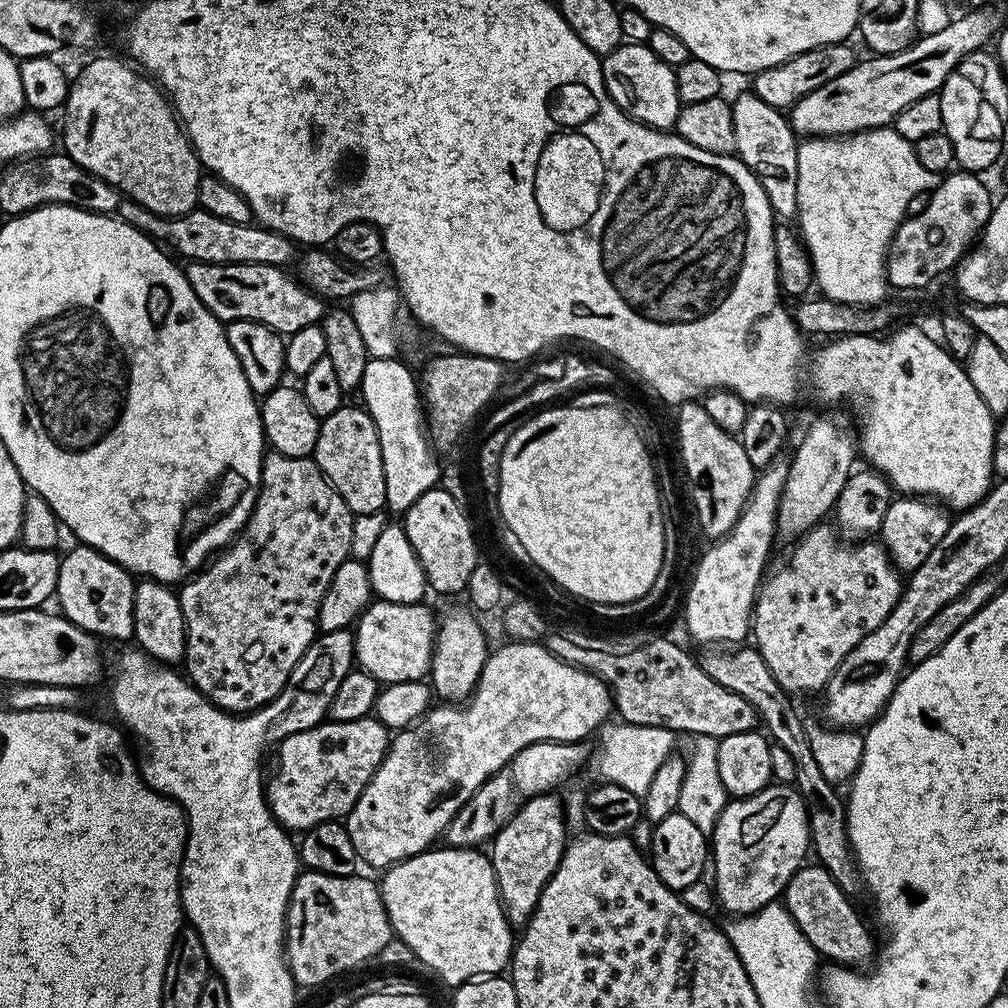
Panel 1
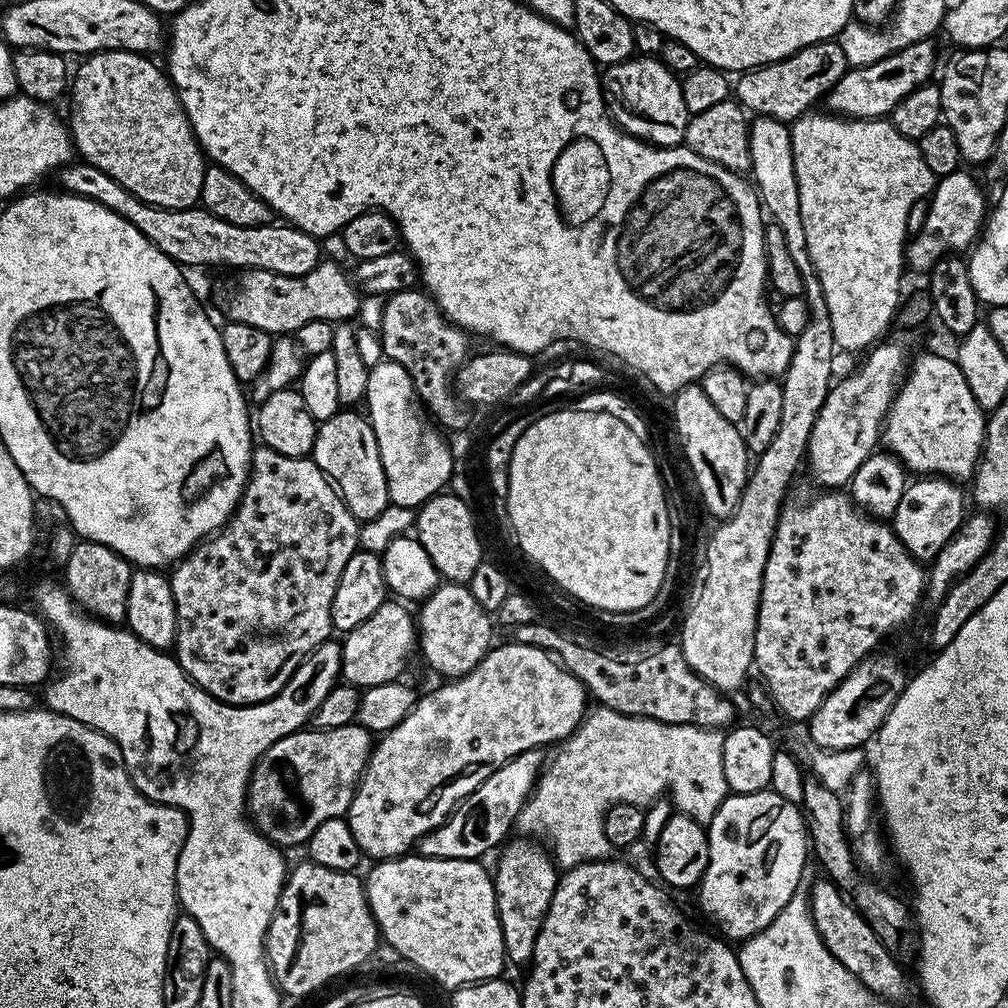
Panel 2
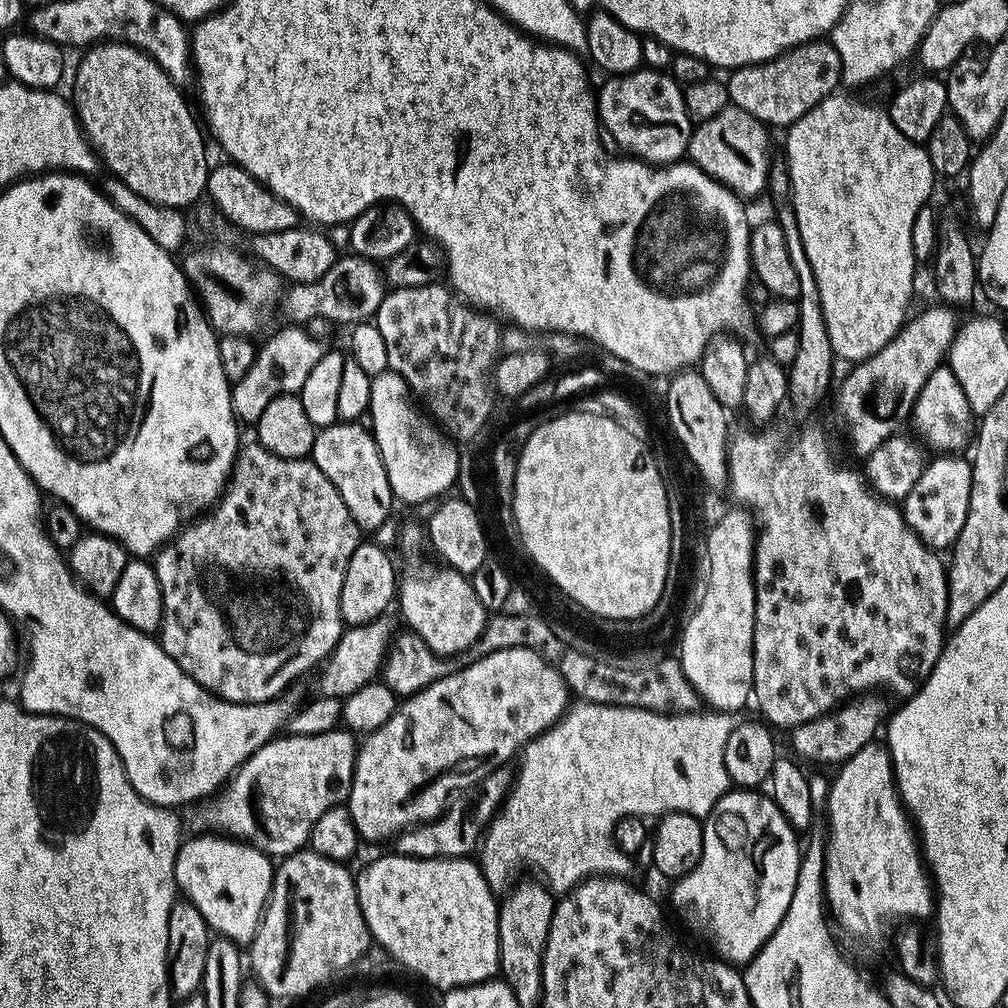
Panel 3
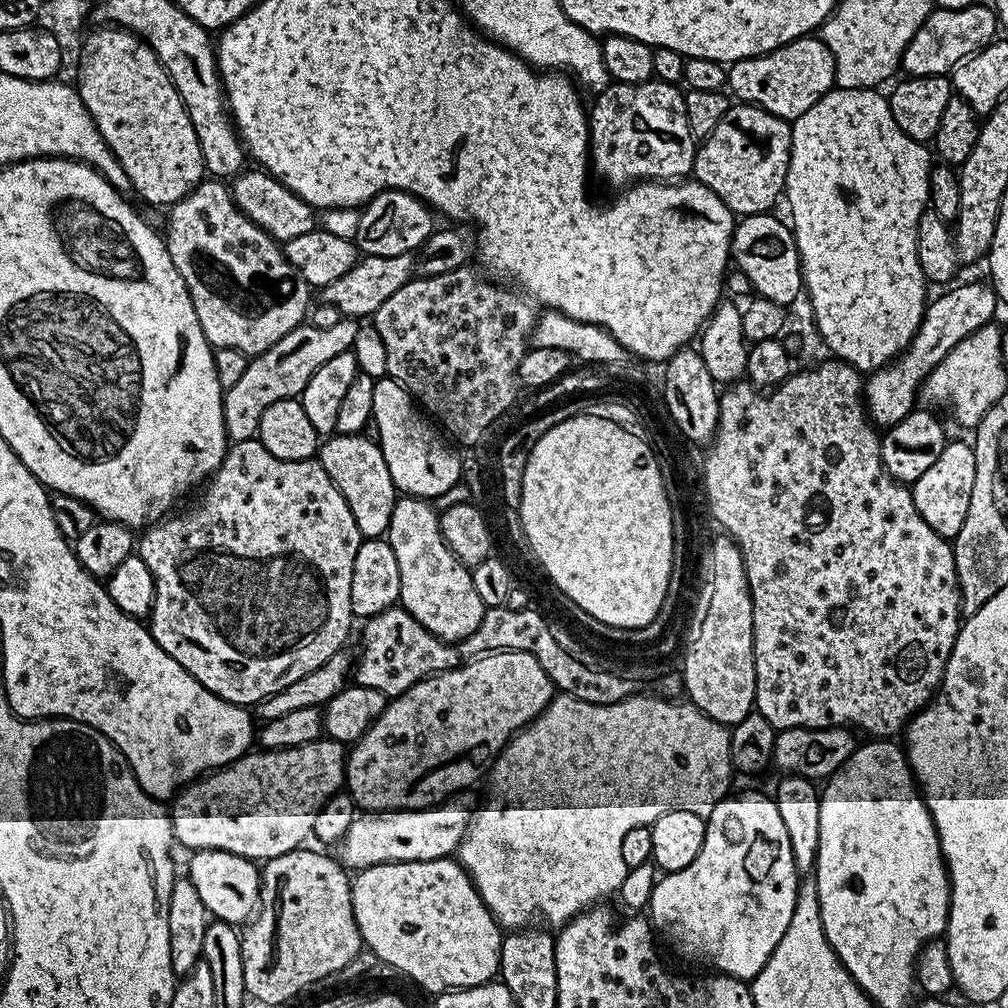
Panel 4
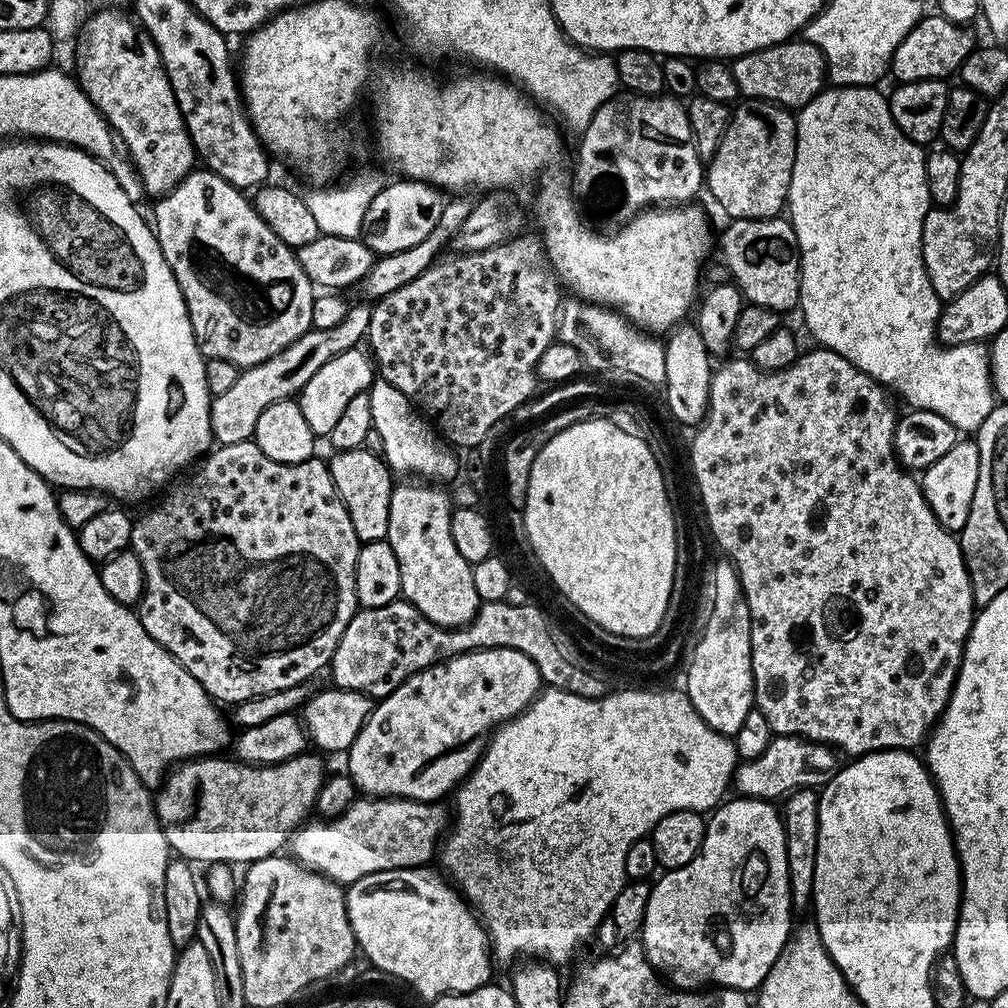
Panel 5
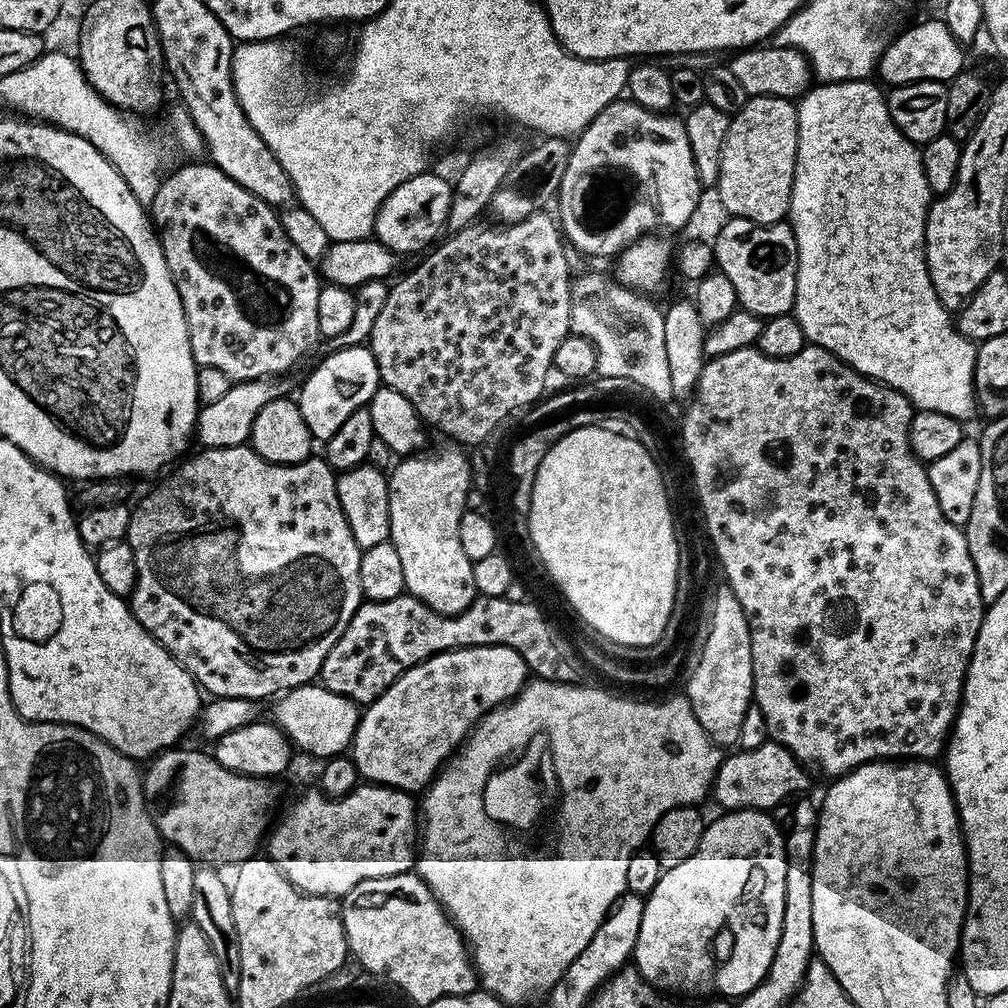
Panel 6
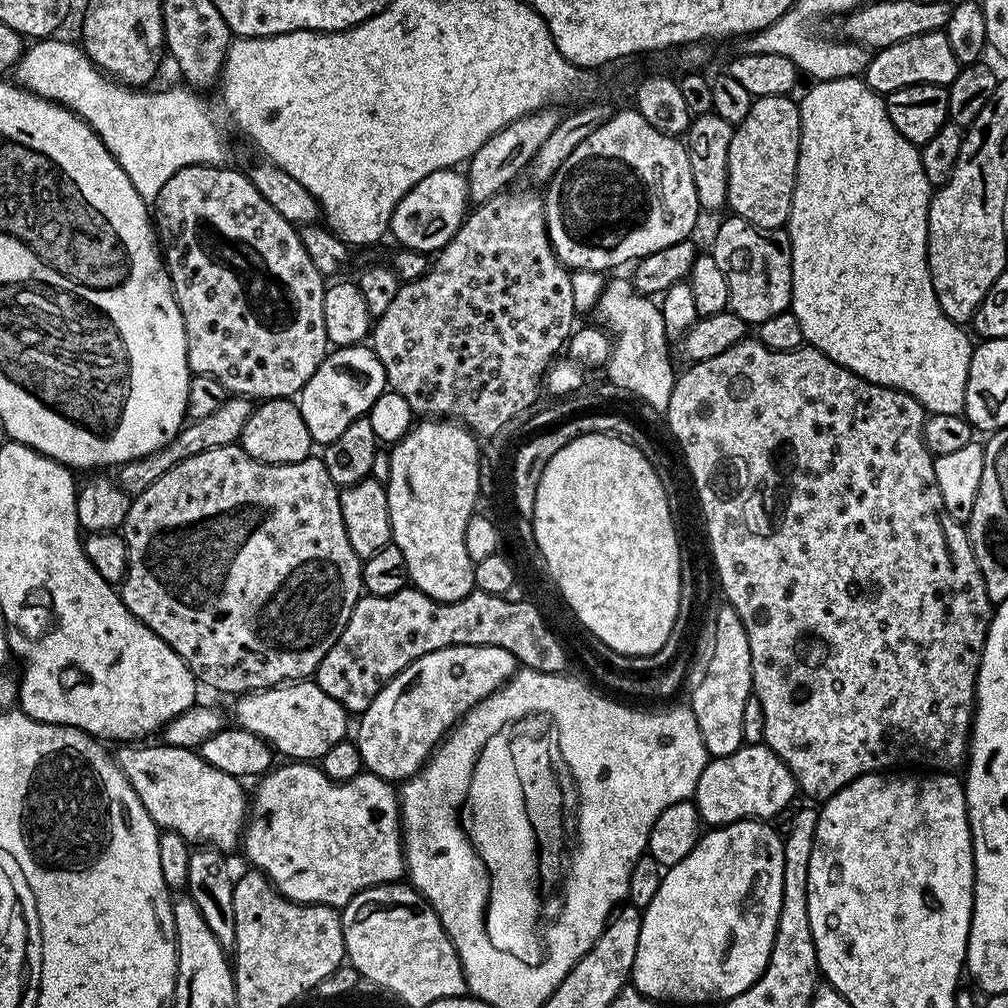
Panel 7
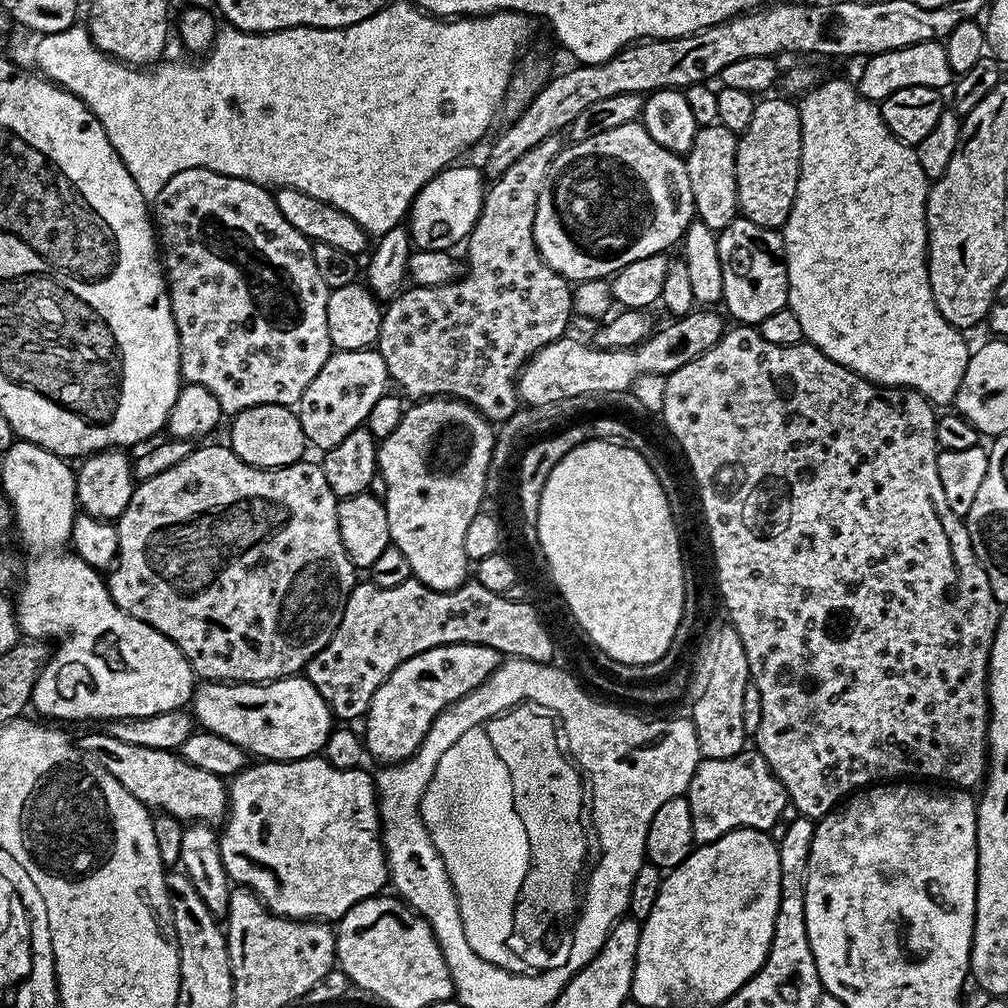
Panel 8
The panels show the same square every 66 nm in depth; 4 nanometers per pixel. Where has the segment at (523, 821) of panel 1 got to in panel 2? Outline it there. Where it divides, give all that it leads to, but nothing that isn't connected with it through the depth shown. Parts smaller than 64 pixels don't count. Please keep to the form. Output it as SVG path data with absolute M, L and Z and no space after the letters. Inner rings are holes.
M532 838L509 839L499 849L500 861L494 868L496 885L496 909L502 930L504 954L509 965L527 965L532 958L534 942L544 921L544 915L554 896L558 879L558 865L549 849Z

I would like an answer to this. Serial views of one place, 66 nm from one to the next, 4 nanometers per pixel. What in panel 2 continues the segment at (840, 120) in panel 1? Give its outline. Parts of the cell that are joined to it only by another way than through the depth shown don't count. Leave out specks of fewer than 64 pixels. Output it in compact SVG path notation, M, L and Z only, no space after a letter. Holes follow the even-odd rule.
M931 39L914 42L900 52L884 57L872 65L864 65L861 68L849 67L843 78L828 92L827 111L853 120L879 120L887 117L898 106L898 102L902 102L902 98L906 98L906 94L918 90L923 84L929 83L933 79L932 71L936 68L936 48L933 44Z

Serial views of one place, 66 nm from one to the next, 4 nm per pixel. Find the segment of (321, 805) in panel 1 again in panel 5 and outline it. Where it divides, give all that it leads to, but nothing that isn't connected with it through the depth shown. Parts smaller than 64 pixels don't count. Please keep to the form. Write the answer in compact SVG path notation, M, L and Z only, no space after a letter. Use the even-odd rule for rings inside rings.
M216 754L177 763L165 775L154 796L156 819L169 849L179 859L203 866L247 866L255 860L277 855L283 849L280 847L291 841L292 833L313 815L320 788L324 785L324 764L319 755L312 755L295 756L277 764L246 764L235 758L220 760L224 758Z

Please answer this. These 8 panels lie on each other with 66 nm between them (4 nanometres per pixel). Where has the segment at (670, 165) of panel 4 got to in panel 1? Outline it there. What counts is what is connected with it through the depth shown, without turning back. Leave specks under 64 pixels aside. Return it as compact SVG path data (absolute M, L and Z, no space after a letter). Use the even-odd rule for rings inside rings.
M621 42L610 55L603 57L600 69L608 97L632 120L647 128L675 129L682 107L678 98L676 70L662 62L662 58L658 58L647 44Z

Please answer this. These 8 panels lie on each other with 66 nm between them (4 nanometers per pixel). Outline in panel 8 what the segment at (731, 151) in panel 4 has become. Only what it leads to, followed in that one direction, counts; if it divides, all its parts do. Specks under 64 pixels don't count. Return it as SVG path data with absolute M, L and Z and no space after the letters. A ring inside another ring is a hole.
M757 99L750 126L736 142L738 202L743 219L763 228L783 229L794 206L802 158L800 109L791 99Z

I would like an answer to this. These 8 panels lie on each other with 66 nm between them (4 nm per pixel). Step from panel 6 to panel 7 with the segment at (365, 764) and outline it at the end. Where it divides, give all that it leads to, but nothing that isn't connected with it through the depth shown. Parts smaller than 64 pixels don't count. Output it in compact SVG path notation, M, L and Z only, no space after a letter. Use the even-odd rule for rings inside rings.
M450 646L442 650L434 650L414 662L410 662L410 666L406 666L406 670L402 670L394 679L389 680L388 683L385 684L382 691L374 698L374 702L370 702L368 709L359 717L360 729L358 729L356 733L354 732L354 739L358 750L362 754L362 762L364 763L365 769L389 782L403 782L409 780L410 777L416 775L416 773L428 763L428 759L430 759L433 752L439 748L440 741L459 724L460 719L474 706L478 706L478 702L482 702L490 694L497 692L517 671L518 661L514 658L514 654L510 654L510 650L502 650L498 646Z

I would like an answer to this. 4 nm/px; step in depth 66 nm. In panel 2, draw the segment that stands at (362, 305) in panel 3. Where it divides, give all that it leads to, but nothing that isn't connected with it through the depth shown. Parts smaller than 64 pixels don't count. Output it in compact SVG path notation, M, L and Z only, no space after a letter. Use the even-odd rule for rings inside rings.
M325 259L320 262L315 270L311 271L310 274L306 274L304 276L278 275L274 274L272 271L258 270L257 268L245 269L244 271L241 271L239 273L240 279L235 282L234 288L230 289L228 294L224 298L222 306L227 316L225 317L225 319L229 323L254 326L256 329L262 329L263 332L267 332L267 334L271 336L288 336L294 334L297 332L298 329L301 329L302 326L306 326L307 322L312 321L326 321L331 324L351 321L359 315L362 296L359 292L359 289L357 288L357 285L353 282L353 279L350 276L349 279L347 274L341 268L343 267L337 261Z

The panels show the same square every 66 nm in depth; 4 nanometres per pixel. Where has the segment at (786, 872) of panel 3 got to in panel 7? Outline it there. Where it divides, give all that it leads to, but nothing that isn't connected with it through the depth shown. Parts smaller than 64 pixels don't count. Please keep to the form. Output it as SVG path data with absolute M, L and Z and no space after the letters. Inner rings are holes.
M739 820L733 824L722 824L705 831L694 850L682 862L667 869L662 886L658 886L658 894L654 894L654 902L643 909L641 933L638 937L637 953L630 977L631 987L636 988L644 996L652 1000L667 1002L677 1000L680 1004L704 1004L708 996L724 996L731 998L742 994L766 970L768 959L774 946L778 914L782 910L782 874L784 873L784 842L781 833L772 829L771 823L762 820Z

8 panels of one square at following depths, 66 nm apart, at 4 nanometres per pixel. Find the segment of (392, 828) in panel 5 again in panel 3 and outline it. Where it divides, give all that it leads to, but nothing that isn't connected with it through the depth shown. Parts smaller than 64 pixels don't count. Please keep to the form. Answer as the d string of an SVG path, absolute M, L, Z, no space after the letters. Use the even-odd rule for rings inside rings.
M507 767L495 768L493 772L486 774L486 778L479 780L463 794L457 795L435 820L399 833L395 851L405 856L416 856L420 860L471 857L481 847L482 833L500 811L508 796L508 789L512 787L514 776L508 771Z

